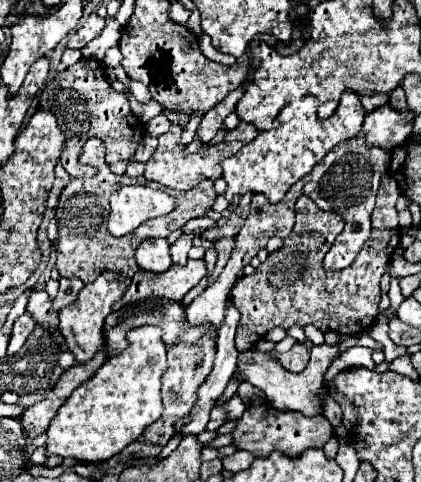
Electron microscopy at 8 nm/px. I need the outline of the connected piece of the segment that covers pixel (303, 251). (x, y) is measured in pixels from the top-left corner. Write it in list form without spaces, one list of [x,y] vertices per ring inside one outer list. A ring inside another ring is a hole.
[[[387,173],[381,177],[381,185],[379,185],[379,193],[377,193],[377,203],[373,209],[373,229],[371,229],[371,237],[369,241],[363,245],[363,249],[359,251],[357,259],[347,267],[341,269],[339,273],[327,273],[323,269],[323,257],[329,251],[329,247],[333,245],[335,237],[341,233],[341,217],[333,211],[323,211],[319,209],[307,195],[301,195],[295,203],[295,225],[293,225],[293,233],[289,235],[289,239],[283,241],[283,247],[275,253],[269,253],[267,261],[261,263],[253,275],[245,275],[241,277],[233,289],[231,289],[231,301],[235,301],[233,305],[239,309],[241,319],[237,325],[237,349],[249,349],[251,345],[255,345],[259,339],[265,337],[265,333],[273,327],[283,327],[289,329],[293,325],[315,325],[321,331],[335,331],[339,335],[359,335],[371,329],[373,321],[379,315],[379,297],[381,297],[381,289],[379,289],[379,279],[385,273],[385,265],[391,259],[397,243],[399,243],[399,225],[397,225],[397,197],[401,195],[401,191],[397,189],[397,181],[393,181],[393,177],[389,177]]]

